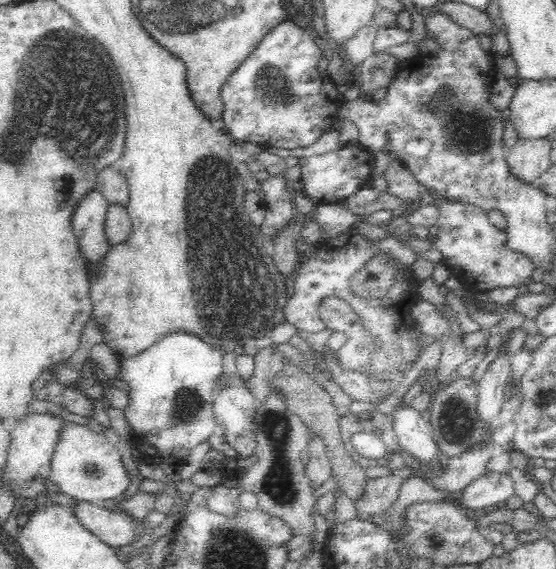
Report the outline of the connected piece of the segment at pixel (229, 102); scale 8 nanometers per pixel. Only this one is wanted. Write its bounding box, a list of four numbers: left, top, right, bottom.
[220,20,346,148]

